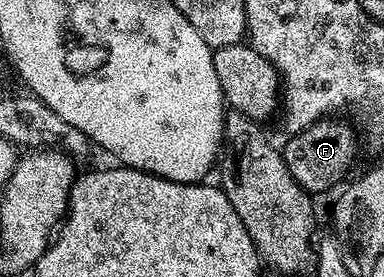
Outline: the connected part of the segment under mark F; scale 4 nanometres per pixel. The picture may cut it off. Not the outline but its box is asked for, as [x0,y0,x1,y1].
[281,117,355,193]

